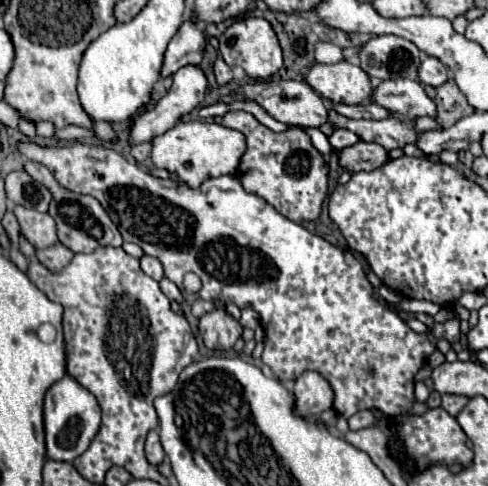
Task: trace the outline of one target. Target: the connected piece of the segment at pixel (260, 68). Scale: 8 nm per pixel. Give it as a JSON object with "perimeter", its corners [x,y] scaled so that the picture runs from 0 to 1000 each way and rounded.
{"perimeter":[[[508,35],[508,39],[492,39],[480,43],[451,76],[451,113],[455,121],[471,134],[471,138],[496,138],[500,150],[516,163],[549,163],[553,154],[561,154],[574,138],[578,138],[578,101],[570,93],[566,68],[557,64],[553,47],[545,39],[529,39],[529,35]]]}

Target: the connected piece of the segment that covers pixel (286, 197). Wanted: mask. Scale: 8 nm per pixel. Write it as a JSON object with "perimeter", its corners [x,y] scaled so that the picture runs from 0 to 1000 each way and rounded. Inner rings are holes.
{"perimeter":[[[504,228],[463,233],[455,241],[455,257],[492,270],[504,282],[504,315],[492,327],[484,360],[508,397],[537,405],[594,455],[619,459],[648,455],[656,447],[660,418],[672,397],[672,344],[623,261],[594,261],[566,274],[533,257],[533,249]]]}

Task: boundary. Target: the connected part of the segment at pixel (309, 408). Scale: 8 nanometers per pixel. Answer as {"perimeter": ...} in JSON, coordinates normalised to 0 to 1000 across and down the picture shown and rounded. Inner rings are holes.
{"perimeter":[[[627,763],[602,788],[602,850],[619,862],[648,862],[660,846],[676,842],[684,809],[672,784],[648,767]]]}

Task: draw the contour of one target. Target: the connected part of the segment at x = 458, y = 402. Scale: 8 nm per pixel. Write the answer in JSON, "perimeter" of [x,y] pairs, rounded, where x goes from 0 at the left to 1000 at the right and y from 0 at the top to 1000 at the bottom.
{"perimeter":[[[906,813],[906,842],[914,842],[926,858],[934,858],[955,833],[959,833],[959,817],[947,813]]]}

